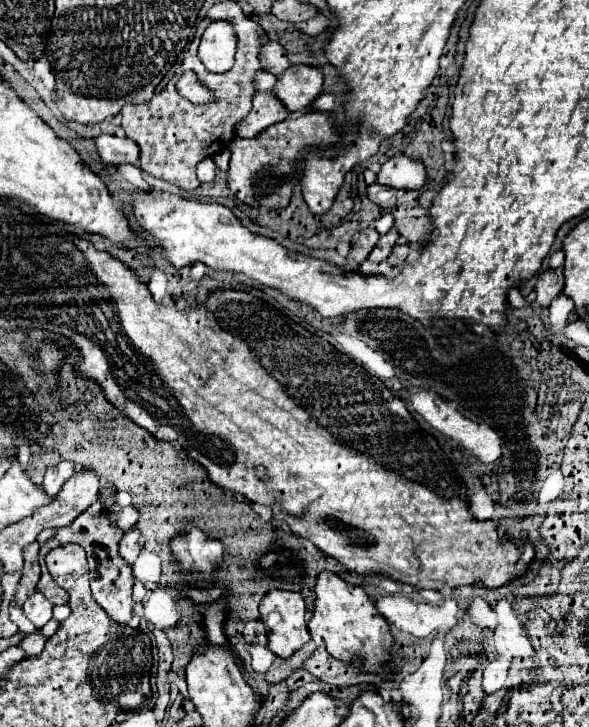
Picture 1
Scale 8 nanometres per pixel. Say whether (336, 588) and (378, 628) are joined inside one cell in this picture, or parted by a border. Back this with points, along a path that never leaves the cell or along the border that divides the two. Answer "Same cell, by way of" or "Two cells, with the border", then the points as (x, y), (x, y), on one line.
Same cell, by way of (371, 629)

